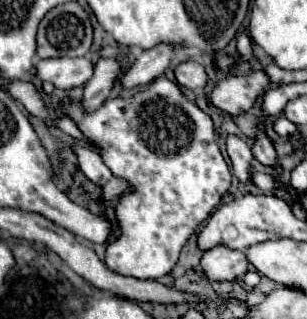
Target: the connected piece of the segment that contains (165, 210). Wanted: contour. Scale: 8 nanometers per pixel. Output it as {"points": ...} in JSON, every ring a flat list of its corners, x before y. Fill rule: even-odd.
{"points":[[165,76,153,80,143,90,135,92,129,98,115,98,103,102,103,106,91,114,81,110,81,104,73,104,65,110,69,118,77,124,87,140,97,148,105,166,119,178,125,178,131,190,119,194,115,206,115,218,119,234,109,240,105,252,105,264,109,270,133,276,141,280,157,280,171,272,179,252,187,238,199,228,199,224,211,214,211,210,221,202,223,194,231,186,231,170,223,160,217,138,215,124,209,114,205,114,195,102,191,102,175,82],[129,106,137,108,137,120,129,122,125,112]]}

